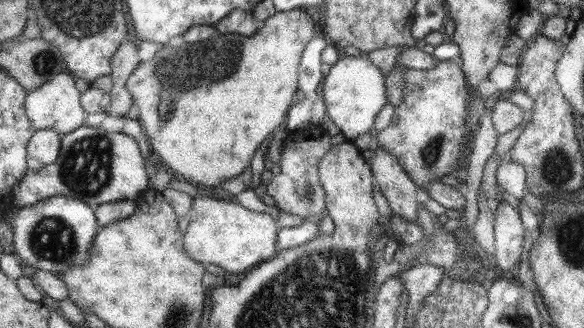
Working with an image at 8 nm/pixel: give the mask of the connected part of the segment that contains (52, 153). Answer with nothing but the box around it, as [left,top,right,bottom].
[26,130,61,171]

